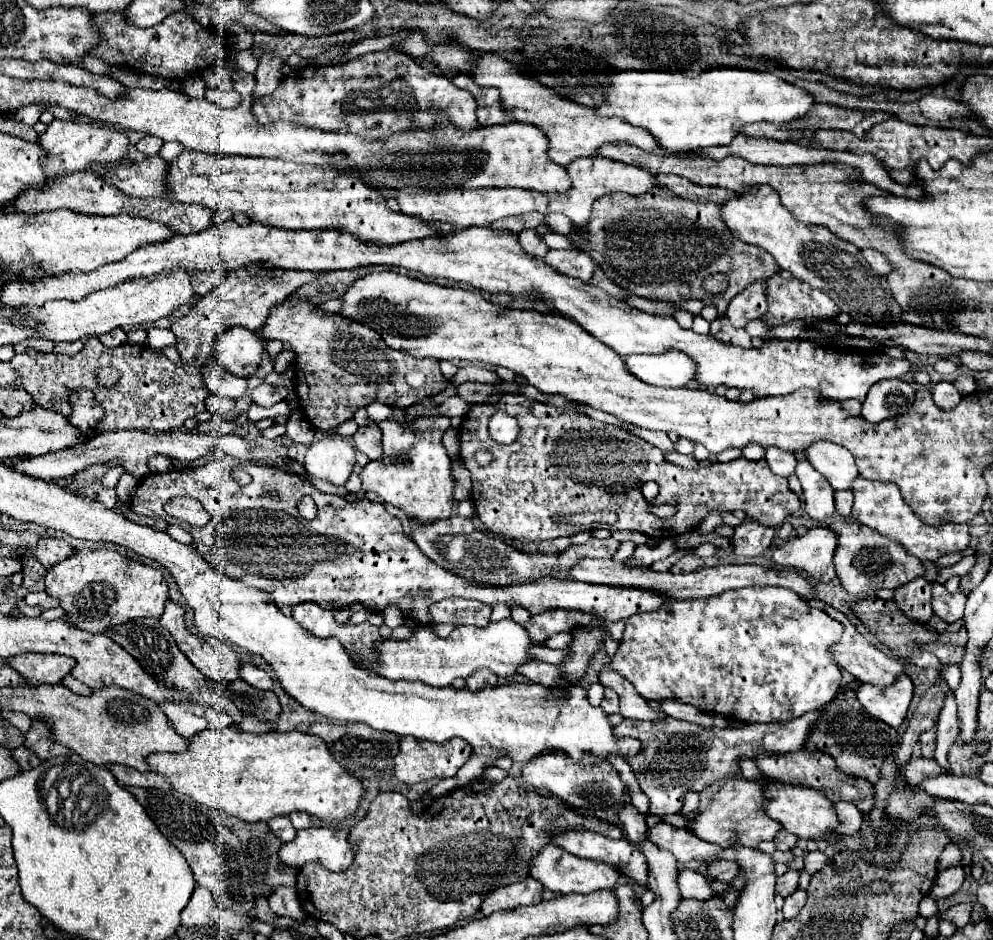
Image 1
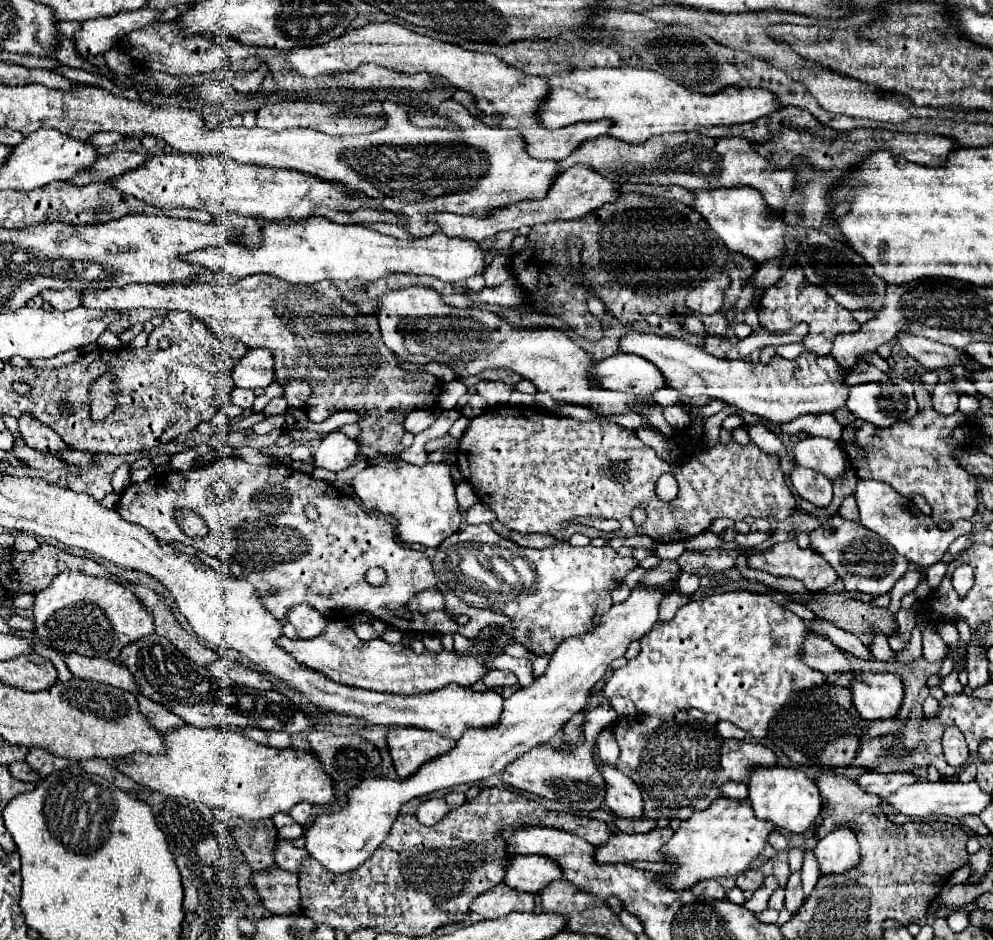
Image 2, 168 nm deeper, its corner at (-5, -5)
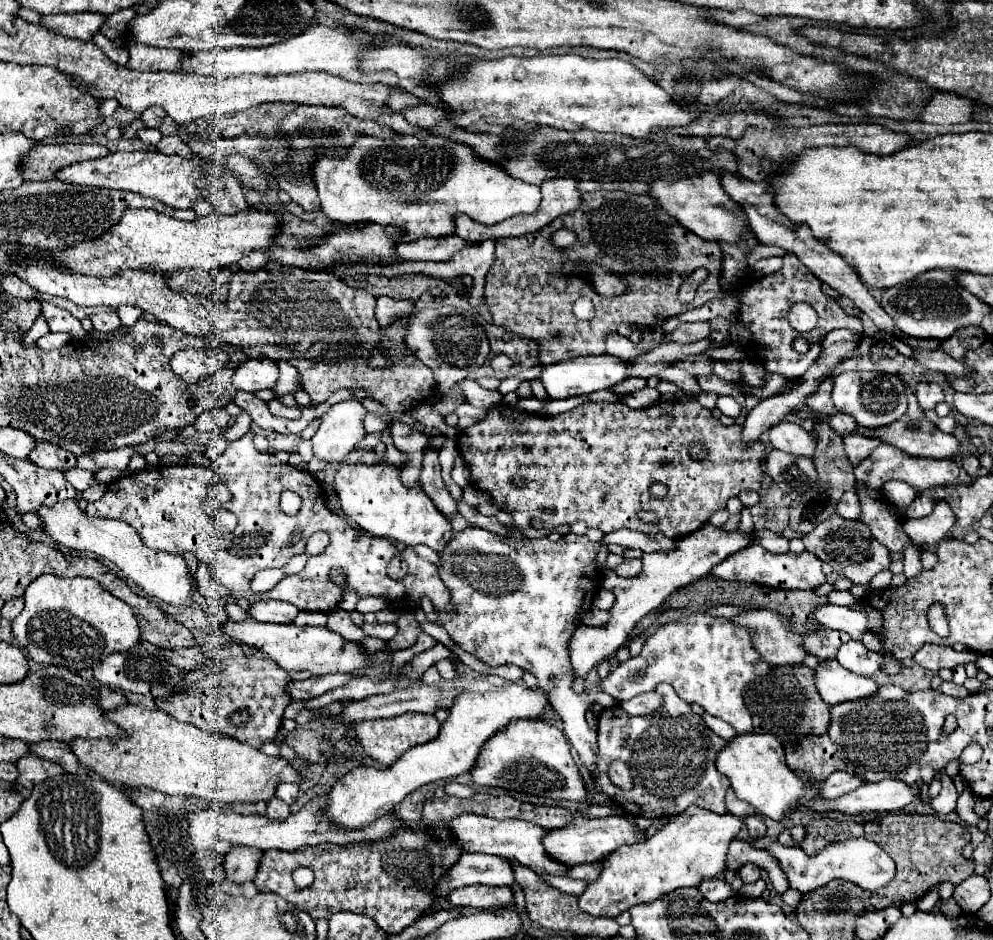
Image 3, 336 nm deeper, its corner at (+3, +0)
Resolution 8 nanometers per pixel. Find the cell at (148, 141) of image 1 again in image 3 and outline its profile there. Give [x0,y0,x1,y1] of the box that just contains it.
[142,107,166,129]

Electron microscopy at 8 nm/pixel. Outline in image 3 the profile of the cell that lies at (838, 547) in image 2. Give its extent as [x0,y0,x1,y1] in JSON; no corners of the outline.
[802,515,890,585]

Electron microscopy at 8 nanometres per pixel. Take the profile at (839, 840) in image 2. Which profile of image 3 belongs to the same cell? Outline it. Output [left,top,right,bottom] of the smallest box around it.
[768,839,894,893]

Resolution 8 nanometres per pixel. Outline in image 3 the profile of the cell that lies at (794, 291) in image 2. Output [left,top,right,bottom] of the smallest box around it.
[740,253,862,379]

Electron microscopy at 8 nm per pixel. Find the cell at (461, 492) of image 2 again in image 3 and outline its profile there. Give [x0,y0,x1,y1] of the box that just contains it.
[452,457,470,487]

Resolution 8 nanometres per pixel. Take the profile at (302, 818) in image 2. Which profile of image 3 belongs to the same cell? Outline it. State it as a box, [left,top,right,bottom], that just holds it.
[276,783,298,805]

